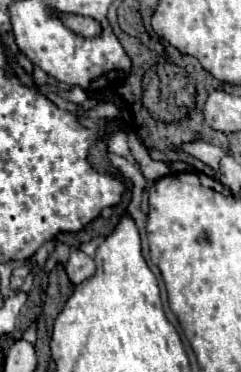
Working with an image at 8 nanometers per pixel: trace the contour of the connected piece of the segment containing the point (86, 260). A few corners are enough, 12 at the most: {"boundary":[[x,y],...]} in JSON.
{"boundary":[[80,250],[70,254],[66,274],[80,284],[96,272],[96,264]]}

